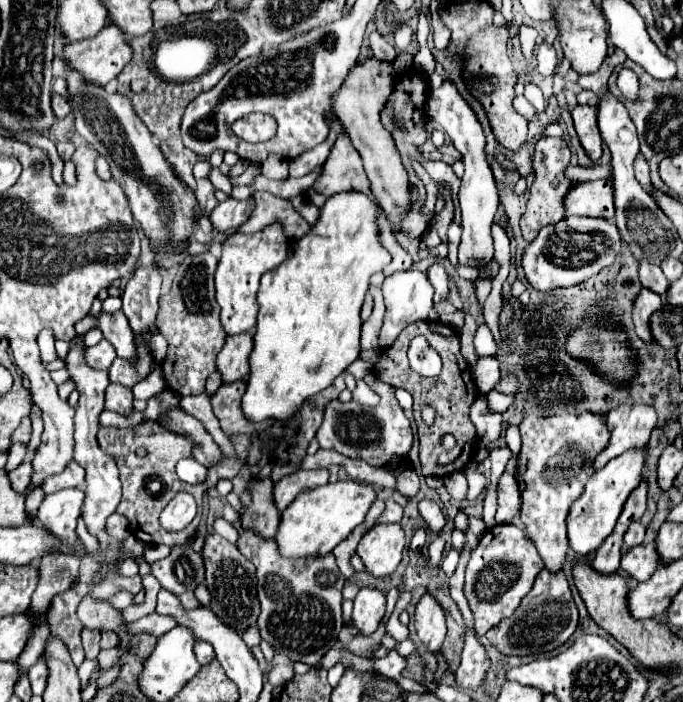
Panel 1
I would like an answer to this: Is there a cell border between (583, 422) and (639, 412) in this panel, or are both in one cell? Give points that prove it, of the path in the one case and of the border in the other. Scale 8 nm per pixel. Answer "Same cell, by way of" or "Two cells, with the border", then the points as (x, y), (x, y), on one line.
Two cells, with the border (595, 469), (594, 459), (596, 459), (596, 457), (608, 446), (611, 437), (610, 430), (607, 426), (607, 414)

